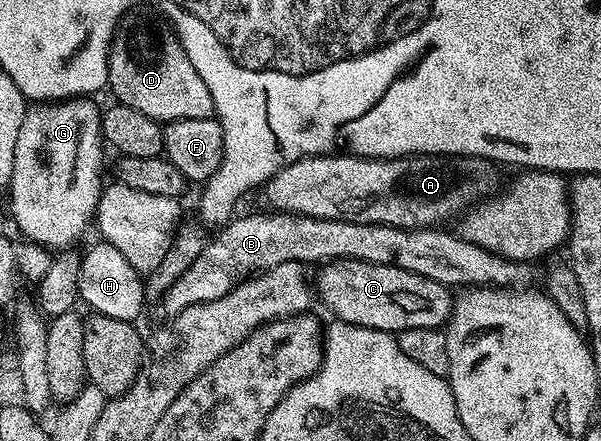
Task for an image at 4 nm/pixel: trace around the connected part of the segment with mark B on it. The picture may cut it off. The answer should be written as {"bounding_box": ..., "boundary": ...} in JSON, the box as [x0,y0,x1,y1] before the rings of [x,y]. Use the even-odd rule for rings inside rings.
{"bounding_box":[160,212,519,315],"boundary":[[[264,212],[253,213],[250,217],[238,216],[218,232],[221,234],[214,241],[206,240],[187,271],[175,279],[160,298],[162,311],[176,315],[187,311],[187,307],[192,305],[223,299],[223,295],[258,271],[288,261],[379,263],[435,279],[435,283],[450,287],[513,287],[518,284],[519,265],[516,262],[463,240],[456,232],[445,233],[449,231],[441,227],[400,229],[371,223],[300,217],[294,213]]]}

